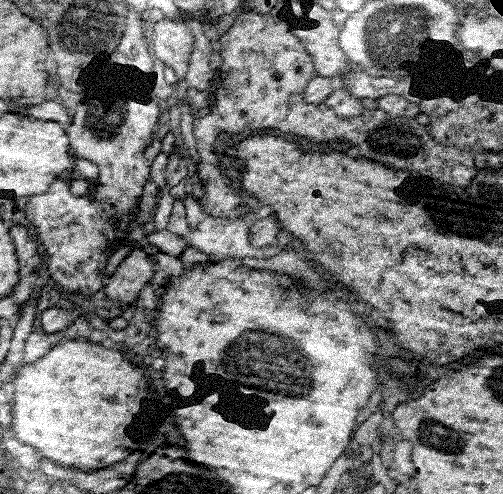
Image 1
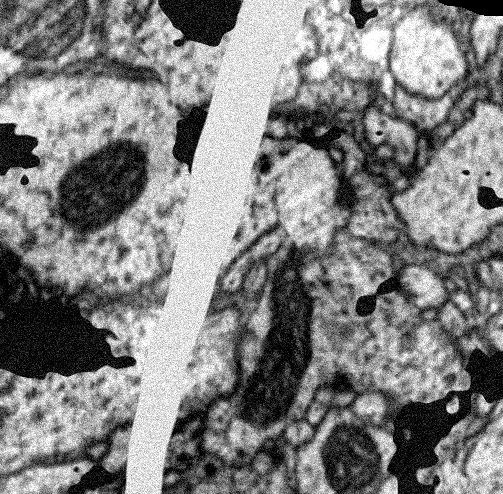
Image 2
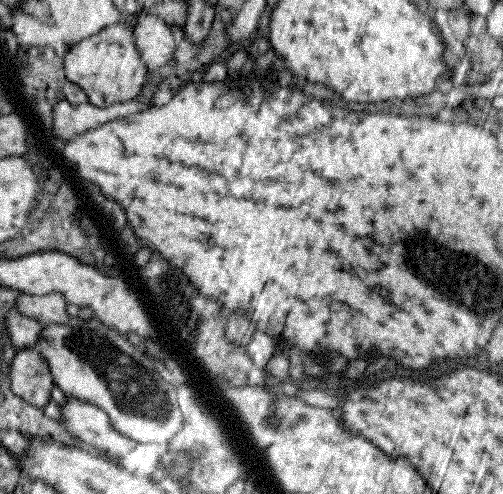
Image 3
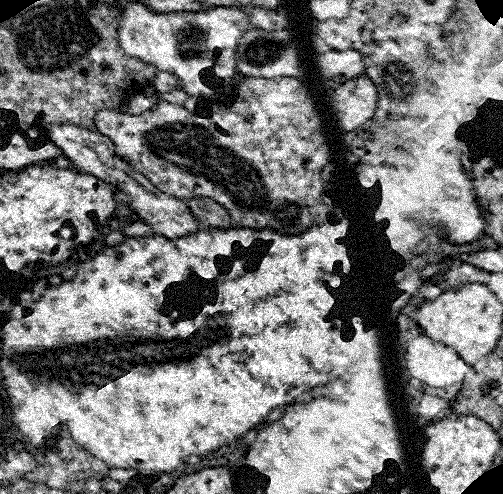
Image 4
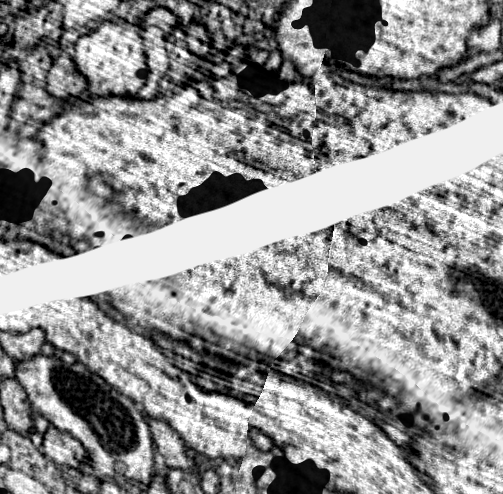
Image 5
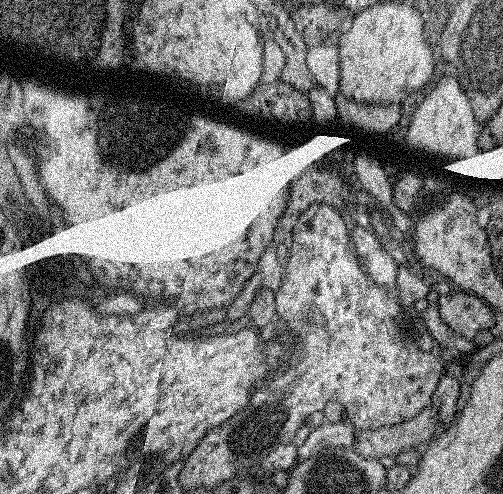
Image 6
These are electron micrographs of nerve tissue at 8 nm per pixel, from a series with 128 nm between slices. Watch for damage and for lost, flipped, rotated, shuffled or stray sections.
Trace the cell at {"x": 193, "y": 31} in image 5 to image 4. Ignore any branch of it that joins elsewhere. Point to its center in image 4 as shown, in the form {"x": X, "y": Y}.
{"x": 456, "y": 453}

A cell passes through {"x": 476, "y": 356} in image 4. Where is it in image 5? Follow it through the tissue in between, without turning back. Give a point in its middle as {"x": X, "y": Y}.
{"x": 113, "y": 60}

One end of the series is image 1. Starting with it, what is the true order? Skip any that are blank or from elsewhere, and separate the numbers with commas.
1, 6, 2, 4, 3, 5

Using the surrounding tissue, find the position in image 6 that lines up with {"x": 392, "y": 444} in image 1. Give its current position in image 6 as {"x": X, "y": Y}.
{"x": 17, "y": 181}

